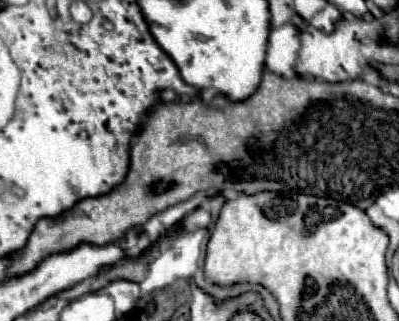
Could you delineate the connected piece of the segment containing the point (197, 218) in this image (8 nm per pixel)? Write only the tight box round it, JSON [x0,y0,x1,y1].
[180,208,212,232]

